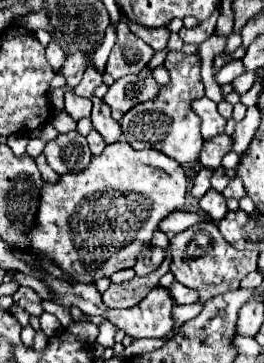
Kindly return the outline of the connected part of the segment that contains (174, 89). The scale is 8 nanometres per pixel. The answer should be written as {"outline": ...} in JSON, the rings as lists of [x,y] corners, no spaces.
{"outline":[[[176,50],[166,52],[164,68],[170,74],[170,82],[160,88],[154,100],[140,102],[138,106],[130,108],[122,118],[122,132],[126,142],[136,148],[154,148],[180,164],[198,162],[204,138],[200,134],[200,118],[192,112],[192,100],[204,96],[204,84],[200,75],[200,58],[198,54],[184,54]]]}

